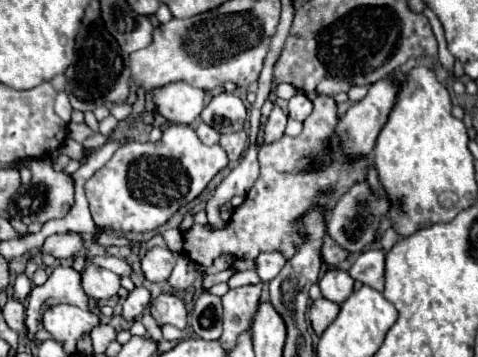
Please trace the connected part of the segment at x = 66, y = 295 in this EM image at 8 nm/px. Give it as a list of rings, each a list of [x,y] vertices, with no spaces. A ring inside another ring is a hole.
[[[64,265],[56,267],[48,281],[40,287],[34,287],[26,299],[26,327],[30,339],[34,339],[34,333],[42,329],[44,311],[60,303],[88,309],[88,297],[80,285],[80,273]]]

